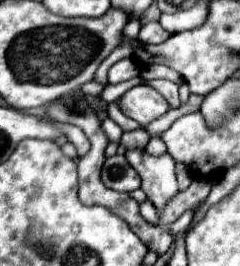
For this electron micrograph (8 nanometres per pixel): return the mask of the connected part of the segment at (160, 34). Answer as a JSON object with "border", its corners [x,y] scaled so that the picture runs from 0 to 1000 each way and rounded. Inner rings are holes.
{"border":[[[621,83],[588,102],[575,147],[596,162],[663,165],[696,150],[713,128],[683,113],[663,83]]]}

